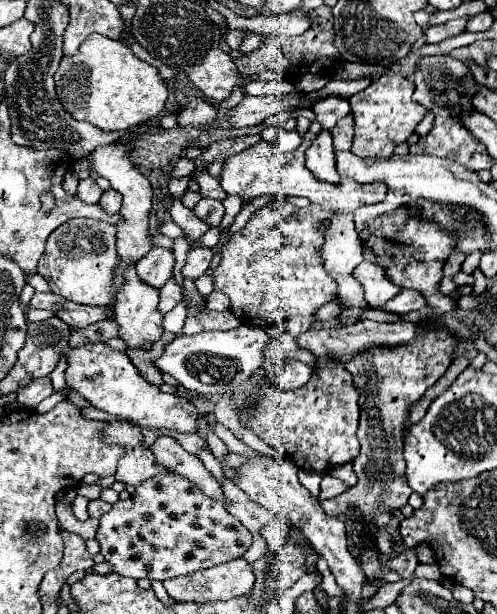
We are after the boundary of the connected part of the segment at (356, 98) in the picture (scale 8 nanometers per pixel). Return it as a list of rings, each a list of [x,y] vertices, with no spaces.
[[[383,73],[365,91],[349,97],[351,113],[355,117],[355,135],[351,153],[359,157],[391,157],[395,145],[407,141],[427,109],[411,99],[413,83],[399,73]]]

